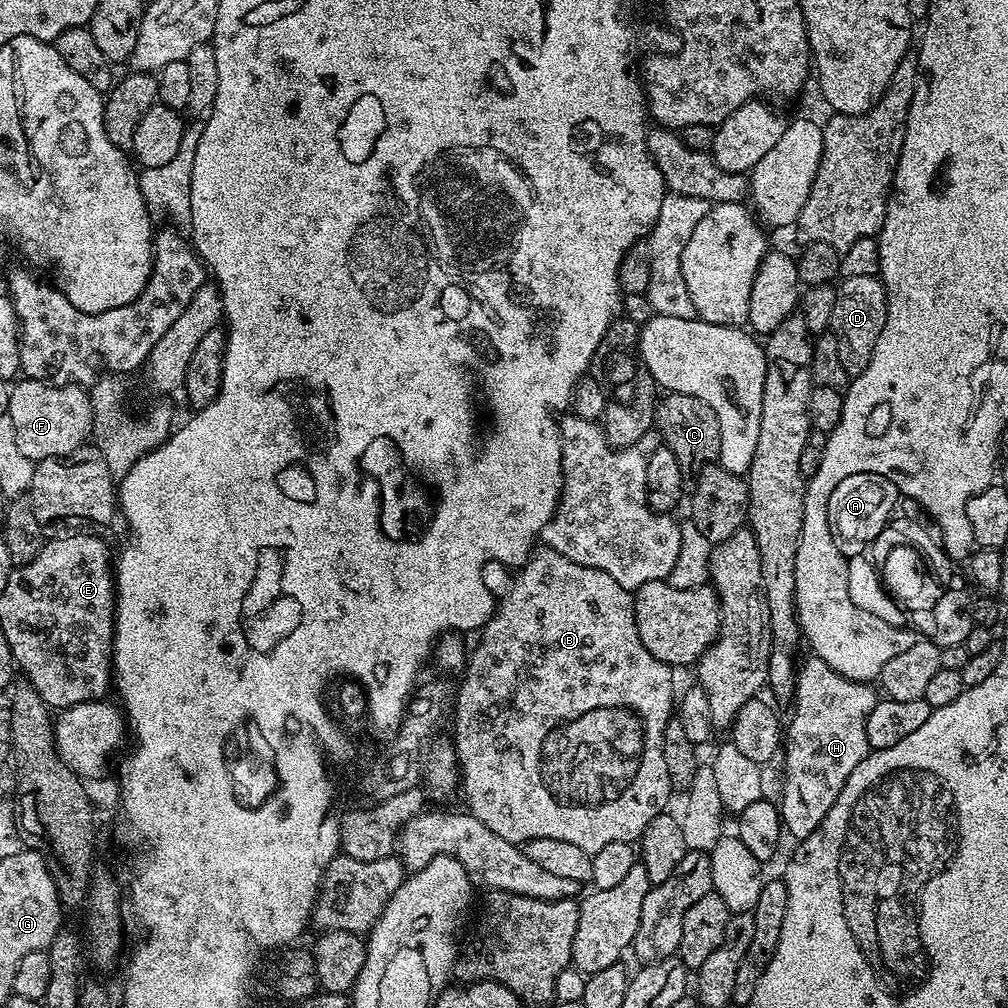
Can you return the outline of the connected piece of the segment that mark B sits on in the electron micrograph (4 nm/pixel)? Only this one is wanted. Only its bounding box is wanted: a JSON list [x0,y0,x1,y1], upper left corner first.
[454,546,674,854]

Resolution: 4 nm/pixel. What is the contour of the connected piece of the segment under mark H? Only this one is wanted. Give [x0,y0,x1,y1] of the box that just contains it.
[778,658,878,841]

